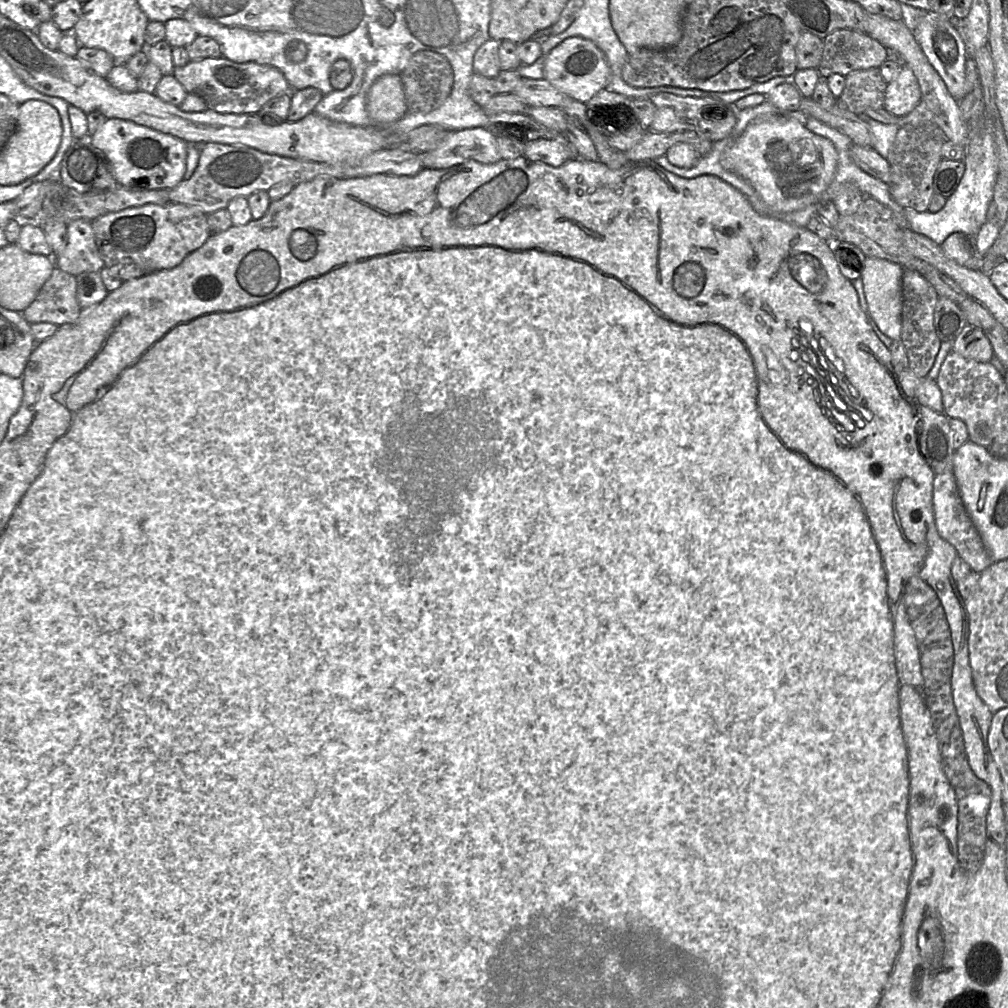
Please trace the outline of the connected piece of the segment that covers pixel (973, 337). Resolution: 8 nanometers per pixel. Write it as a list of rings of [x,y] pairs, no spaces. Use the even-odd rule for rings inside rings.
[[[967,324],[954,341],[953,350],[961,356],[977,362],[991,362],[993,347],[982,329]]]

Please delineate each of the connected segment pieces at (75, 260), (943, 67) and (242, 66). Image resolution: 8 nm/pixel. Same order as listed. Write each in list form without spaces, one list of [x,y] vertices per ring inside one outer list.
[[[90,220],[69,222],[67,236],[65,249],[53,256],[57,268],[76,277],[83,272],[99,272],[105,266],[95,243]]]
[[[929,12],[921,19],[913,33],[929,62],[946,84],[950,94],[960,102],[964,97],[965,65],[968,52],[965,41],[950,21],[950,15]]]
[[[223,56],[189,61],[185,66],[175,67],[172,75],[184,87],[187,93],[200,96],[205,101],[208,109],[219,113],[258,113],[269,100],[293,91],[279,69],[256,62],[238,63]]]

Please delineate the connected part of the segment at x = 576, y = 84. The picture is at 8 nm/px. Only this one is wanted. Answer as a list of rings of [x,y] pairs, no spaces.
[[[574,36],[552,49],[544,62],[544,79],[568,97],[585,103],[597,92],[605,90],[611,70],[603,51],[591,40]]]

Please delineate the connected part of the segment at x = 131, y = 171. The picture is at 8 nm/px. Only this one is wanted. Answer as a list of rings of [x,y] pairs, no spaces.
[[[118,118],[106,119],[89,138],[104,154],[119,186],[133,191],[171,189],[183,180],[187,142],[182,139]]]

